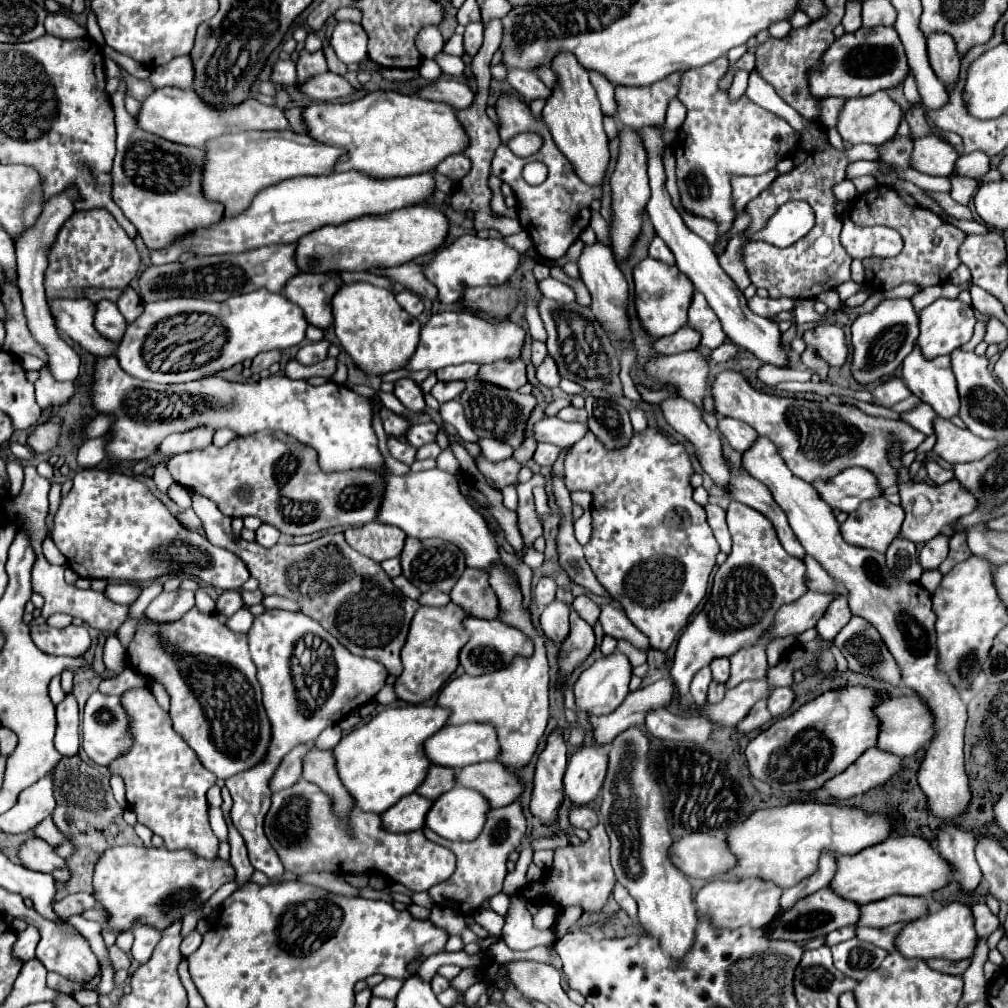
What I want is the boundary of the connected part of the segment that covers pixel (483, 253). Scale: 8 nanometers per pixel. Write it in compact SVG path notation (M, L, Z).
M462 235L450 245L440 247L436 255L422 265L424 277L438 287L438 299L448 305L456 303L466 289L482 285L502 285L518 269L522 253L510 249L502 239L480 239L478 235Z

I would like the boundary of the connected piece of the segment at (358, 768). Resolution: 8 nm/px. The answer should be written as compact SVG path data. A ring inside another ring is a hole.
M430 705L390 707L340 739L332 749L336 771L362 811L384 813L404 795L416 791L430 767L430 761L424 757L422 743L446 725L448 715L450 713L446 709Z

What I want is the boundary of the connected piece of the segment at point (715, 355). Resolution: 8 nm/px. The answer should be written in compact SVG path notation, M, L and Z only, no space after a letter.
M724 343L724 345L720 345L718 349L714 349L714 351L710 353L710 359L716 361L716 363L720 363L720 361L732 361L732 359L736 357L736 353L738 353L736 345Z

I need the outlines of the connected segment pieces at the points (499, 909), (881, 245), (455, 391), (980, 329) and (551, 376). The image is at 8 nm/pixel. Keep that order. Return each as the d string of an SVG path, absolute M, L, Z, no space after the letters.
M498 893L498 895L494 895L494 897L488 901L488 905L490 905L490 909L494 909L496 913L506 915L508 905L510 905L510 897L504 895L504 893Z
M846 217L842 227L842 247L852 259L894 257L902 251L902 237L890 227L862 227Z
M438 381L434 387L432 387L432 395L438 399L438 403L444 403L444 401L450 401L450 399L456 399L460 395L460 389L464 389L464 381Z
M978 321L972 339L968 341L968 345L964 345L964 347L960 347L960 349L964 349L964 351L974 351L974 347L976 347L976 345L982 341L982 337L984 337L984 327L986 327L986 323L984 323L984 321Z
M546 355L546 359L536 367L536 377L542 385L546 387L558 387L560 383L560 375L558 375L558 367L556 367L556 361Z

